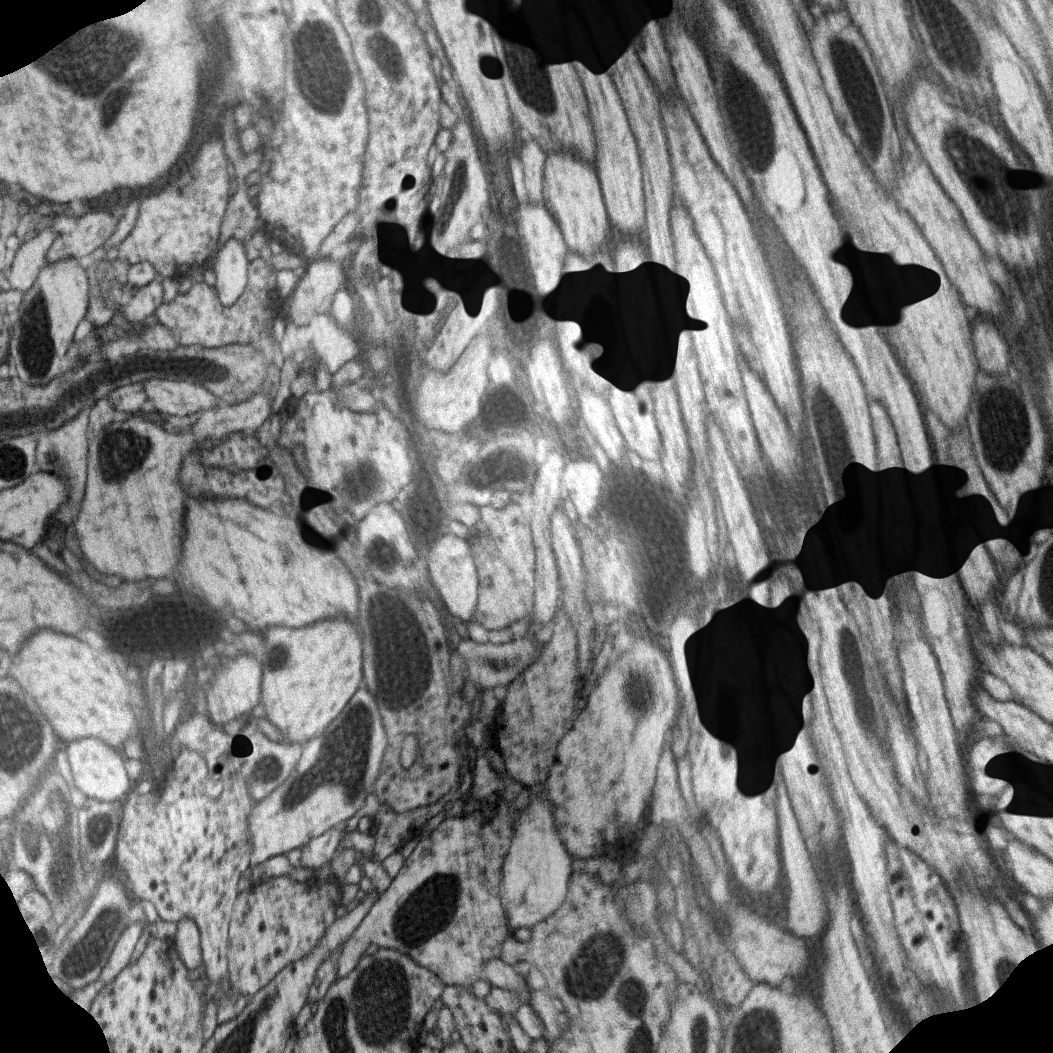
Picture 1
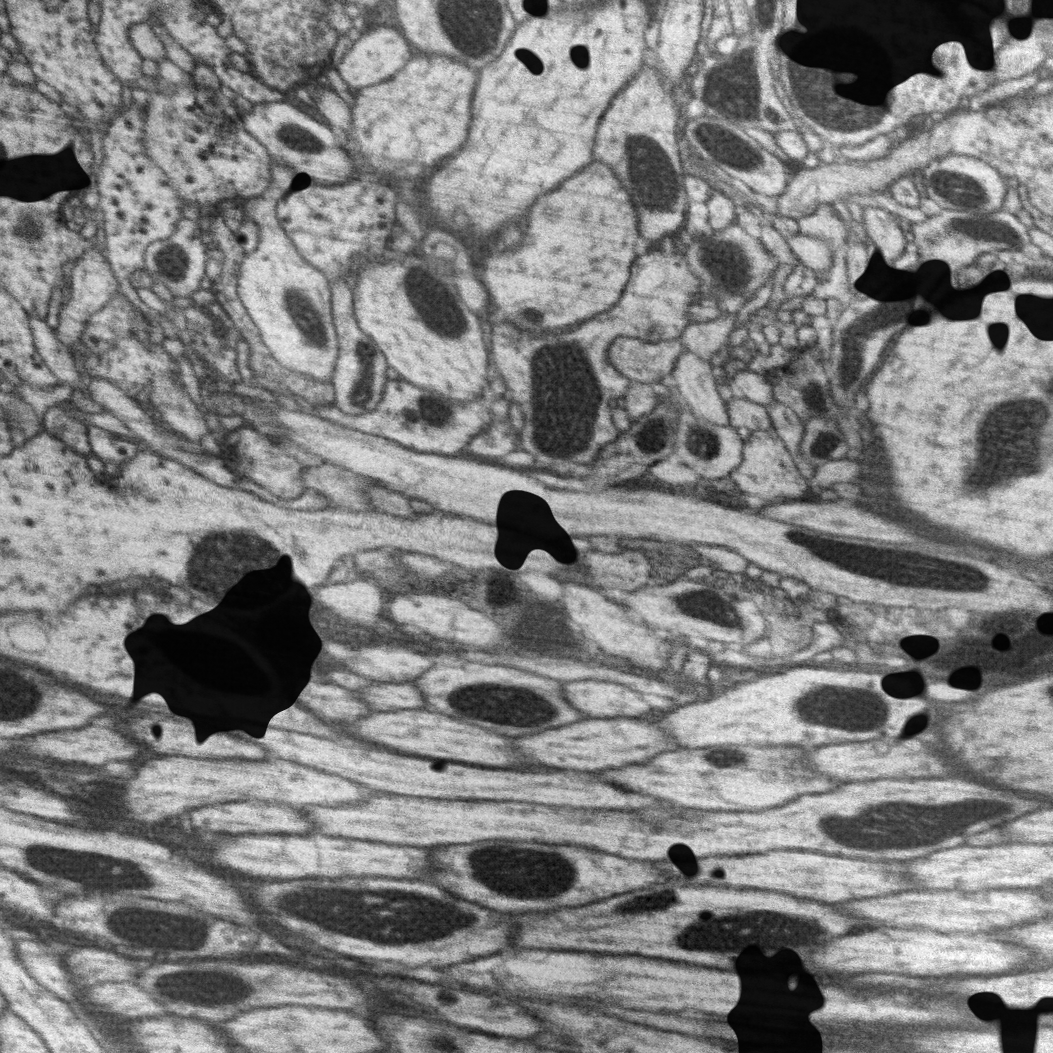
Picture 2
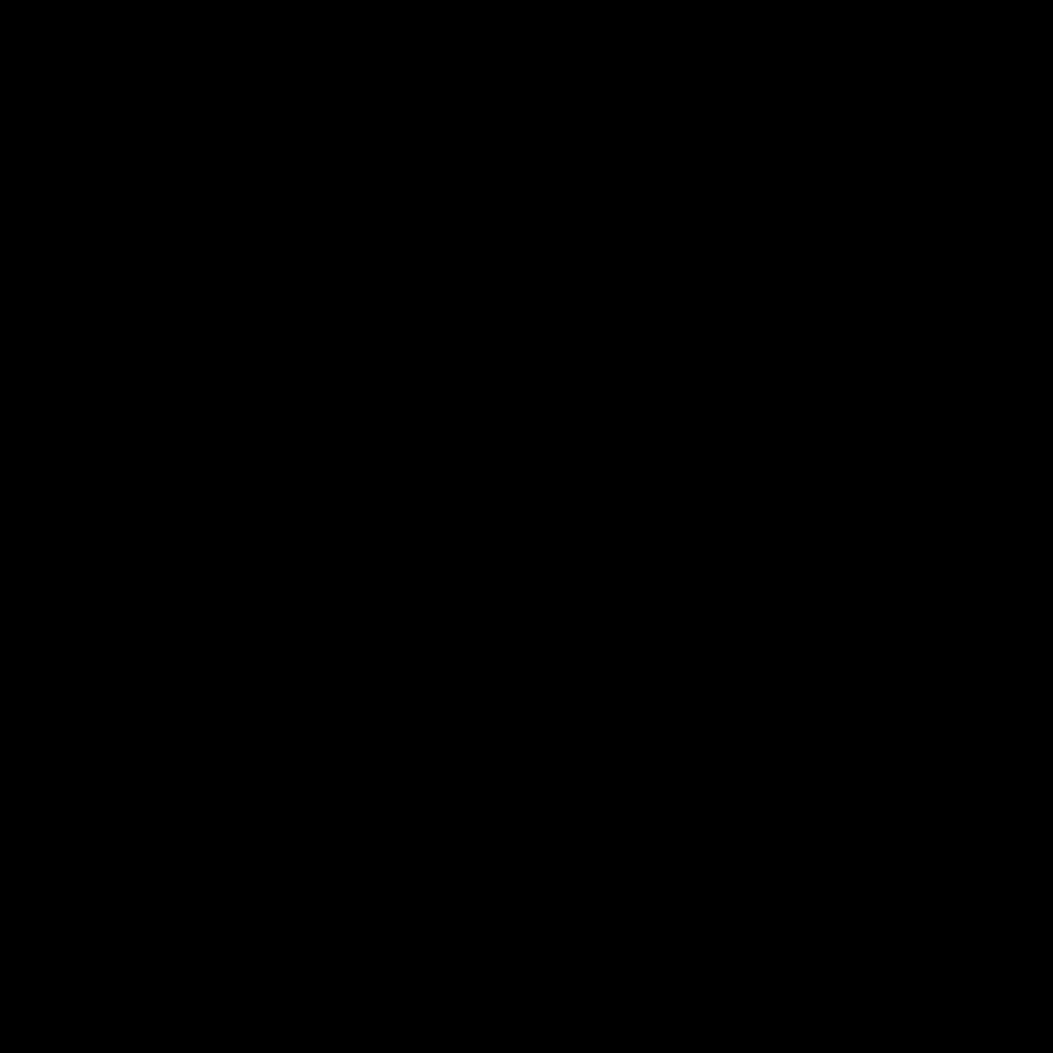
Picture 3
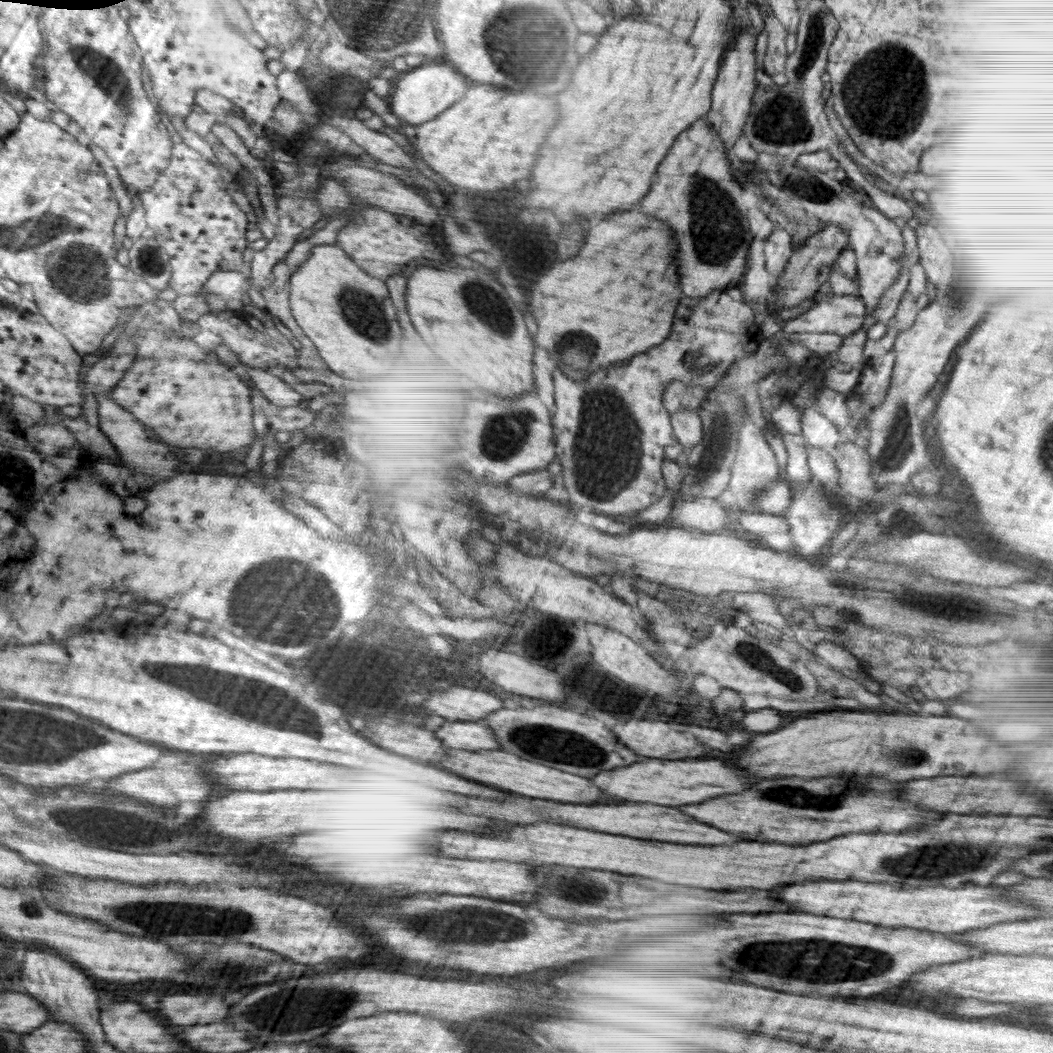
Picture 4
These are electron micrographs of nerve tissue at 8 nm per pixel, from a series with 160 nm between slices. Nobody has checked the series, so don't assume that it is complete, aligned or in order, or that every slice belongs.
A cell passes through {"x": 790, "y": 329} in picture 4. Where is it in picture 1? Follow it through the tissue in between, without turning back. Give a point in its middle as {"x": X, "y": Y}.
{"x": 147, "y": 297}

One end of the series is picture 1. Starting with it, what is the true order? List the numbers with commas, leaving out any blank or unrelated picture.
1, 4, 2

